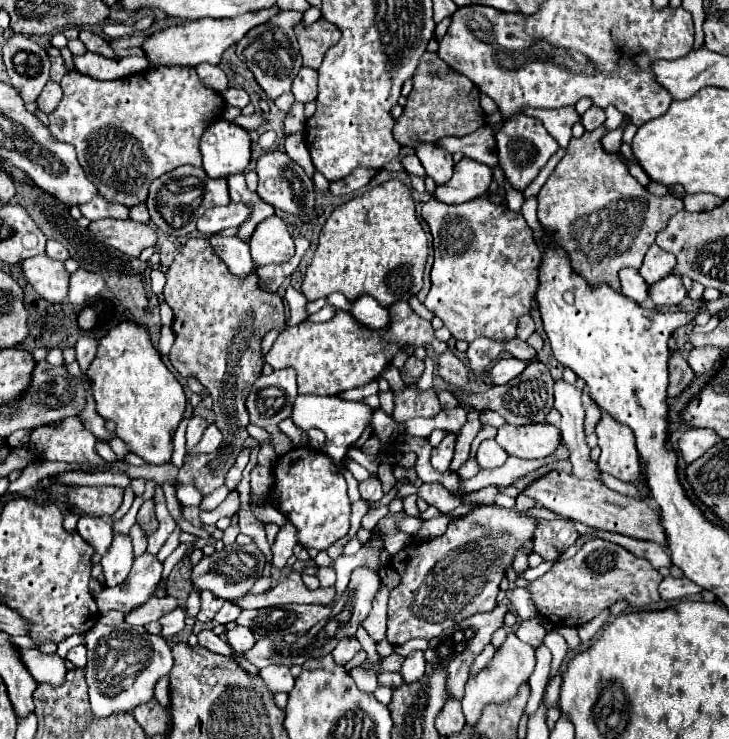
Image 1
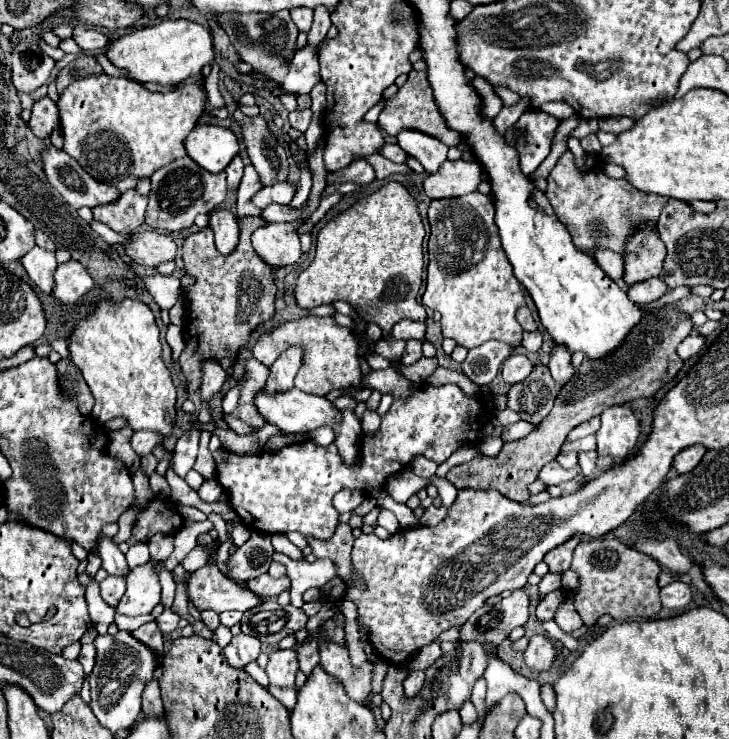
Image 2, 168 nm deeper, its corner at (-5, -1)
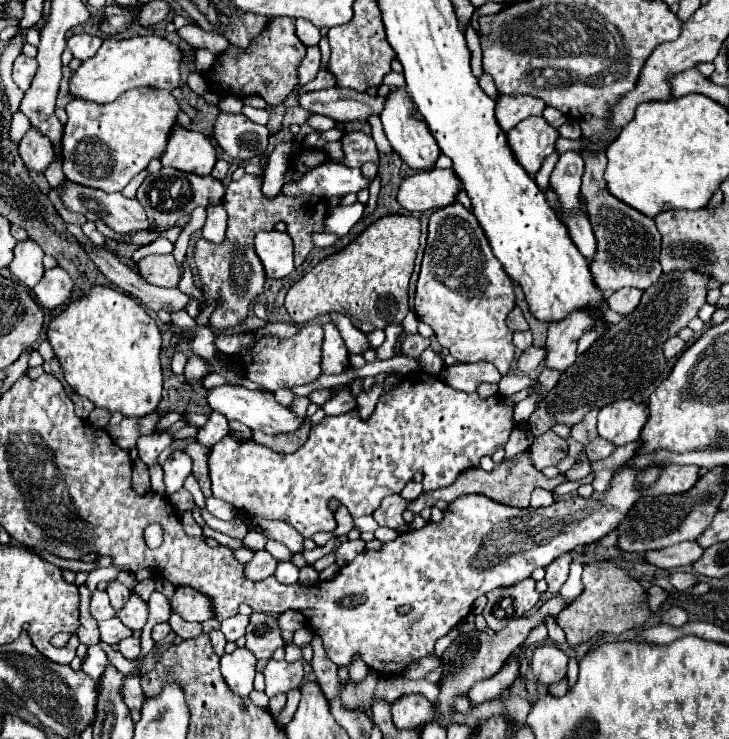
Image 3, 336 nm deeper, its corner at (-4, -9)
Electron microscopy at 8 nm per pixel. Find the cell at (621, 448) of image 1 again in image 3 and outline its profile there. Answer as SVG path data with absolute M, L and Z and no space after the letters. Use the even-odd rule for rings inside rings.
M621 400L599 410L599 436L615 446L637 442L647 422L645 406L633 400Z

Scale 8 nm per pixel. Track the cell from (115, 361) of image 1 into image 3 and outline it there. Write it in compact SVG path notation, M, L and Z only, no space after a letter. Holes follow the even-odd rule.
M95 286L89 294L71 302L63 314L51 320L47 336L63 366L65 380L77 390L77 394L89 398L97 408L105 408L111 414L121 412L125 418L143 418L157 410L163 394L163 372L159 362L161 334L155 320L139 302L117 292L115 288Z

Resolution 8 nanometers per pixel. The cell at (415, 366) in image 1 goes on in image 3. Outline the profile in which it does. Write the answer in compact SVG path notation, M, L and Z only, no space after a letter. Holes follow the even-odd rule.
M419 334L403 336L403 344L401 344L403 356L407 356L407 358L419 358L425 348L429 348L429 338L423 338Z

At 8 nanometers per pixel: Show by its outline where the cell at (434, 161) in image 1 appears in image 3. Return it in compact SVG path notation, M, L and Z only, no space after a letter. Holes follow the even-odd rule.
M393 88L387 96L387 104L381 112L381 122L383 122L383 130L385 130L385 136L389 138L393 150L413 168L413 170L429 170L435 166L437 158L441 156L441 150L435 142L435 138L431 136L427 124L423 120L417 118L415 114L415 108L407 96L407 92L399 90L399 88Z

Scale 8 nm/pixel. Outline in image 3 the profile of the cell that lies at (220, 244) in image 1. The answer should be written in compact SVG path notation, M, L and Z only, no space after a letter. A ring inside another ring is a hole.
M223 204L207 206L207 222L203 226L203 238L213 244L221 244L225 240L225 230L227 230L227 212Z

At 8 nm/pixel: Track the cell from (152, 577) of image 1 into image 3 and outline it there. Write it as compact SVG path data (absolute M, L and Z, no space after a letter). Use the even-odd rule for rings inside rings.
M131 592L129 600L125 602L125 606L117 612L117 618L131 630L141 632L141 628L147 624L147 614L149 614L149 606L147 602L137 596L135 592Z

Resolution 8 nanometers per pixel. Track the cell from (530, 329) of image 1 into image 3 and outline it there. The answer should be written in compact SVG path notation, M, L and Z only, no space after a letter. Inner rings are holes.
M515 308L515 310L507 316L507 326L509 326L511 330L519 330L519 332L527 332L527 330L529 330L529 324L527 324L527 320L525 320L525 316L523 316L523 312L521 312L519 308Z

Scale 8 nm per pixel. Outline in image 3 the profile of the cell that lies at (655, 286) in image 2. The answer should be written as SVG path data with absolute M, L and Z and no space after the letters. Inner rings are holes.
M621 288L607 298L607 306L619 314L631 314L639 306L641 296L643 296L643 290Z

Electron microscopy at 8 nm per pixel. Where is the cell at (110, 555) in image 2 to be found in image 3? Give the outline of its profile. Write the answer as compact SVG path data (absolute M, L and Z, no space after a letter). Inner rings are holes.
M111 580L111 582L109 582L109 586L107 586L107 594L109 594L111 606L113 606L115 610L119 610L119 608L127 602L127 598L129 598L131 590L129 590L125 584L121 584L119 580Z

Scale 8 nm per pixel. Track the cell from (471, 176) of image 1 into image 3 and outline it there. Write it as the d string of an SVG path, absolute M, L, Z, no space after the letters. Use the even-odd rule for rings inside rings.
M433 168L405 178L397 200L409 212L425 212L453 204L461 190L463 184L453 170Z

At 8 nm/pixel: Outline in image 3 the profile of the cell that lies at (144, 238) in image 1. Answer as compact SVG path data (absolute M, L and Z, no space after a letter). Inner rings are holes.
M151 254L151 256L145 256L143 260L139 260L137 266L139 266L139 274L149 284L155 284L155 286L175 288L181 280L173 254Z

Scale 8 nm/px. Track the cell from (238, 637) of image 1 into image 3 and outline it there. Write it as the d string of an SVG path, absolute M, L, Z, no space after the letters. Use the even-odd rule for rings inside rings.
M245 646L237 648L231 654L221 656L221 674L227 686L239 696L249 696L249 692L253 690L255 666L257 666L257 658Z

